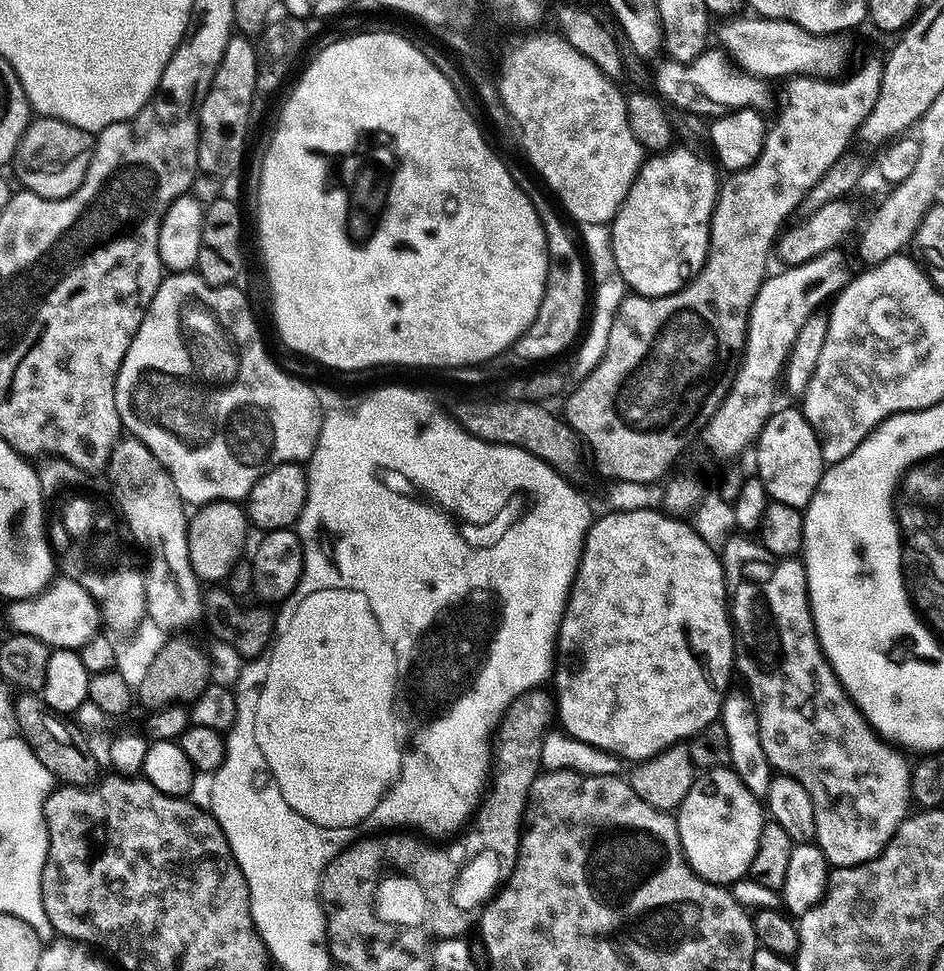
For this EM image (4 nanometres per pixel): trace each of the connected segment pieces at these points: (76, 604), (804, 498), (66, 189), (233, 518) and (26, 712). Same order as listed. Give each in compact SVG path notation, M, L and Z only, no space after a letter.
M67 578L53 579L44 591L28 600L13 600L7 605L8 624L13 633L32 635L53 648L79 650L92 636L101 631L99 608L87 588Z
M777 407L756 438L755 452L754 472L765 487L769 501L777 500L786 506L794 506L801 510L807 508L810 498L818 490L818 482L826 465L818 438L803 411L799 407Z
M42 116L29 123L10 164L16 167L21 189L38 194L44 200L61 200L74 194L85 180L95 149L96 136L93 133L78 130L78 126L70 126L70 122Z
M215 500L199 505L188 518L188 557L198 579L202 582L227 581L230 570L234 570L236 563L245 555L248 532L248 513L237 501Z
M23 693L15 699L15 718L17 718L17 726L19 733L23 737L27 745L33 750L38 757L38 762L46 770L50 770L52 776L67 787L91 787L100 776L98 774L98 762L90 752L90 748L83 735L85 733L75 725L69 727L59 715L56 715L43 699L35 693Z

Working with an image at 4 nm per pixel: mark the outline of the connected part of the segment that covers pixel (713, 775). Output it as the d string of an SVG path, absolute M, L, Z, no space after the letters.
M731 767L701 771L690 786L690 794L682 798L674 815L684 857L688 859L688 865L706 882L731 886L736 880L743 880L751 873L754 850L758 850L758 838L762 838L762 830L766 823L766 808L761 797L755 796Z

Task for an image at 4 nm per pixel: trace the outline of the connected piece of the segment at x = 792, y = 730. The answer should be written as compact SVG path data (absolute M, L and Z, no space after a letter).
M733 534L722 545L719 553L721 564L724 566L724 579L728 585L728 602L732 618L732 631L736 641L736 658L734 661L735 671L748 685L746 691L756 704L758 714L758 730L762 738L762 750L766 750L766 758L772 763L777 773L789 776L798 781L810 794L810 802L814 806L814 826L816 827L816 839L814 843L822 850L822 854L828 859L832 868L858 866L860 863L870 862L876 856L882 854L884 848L894 838L900 823L910 814L913 807L912 799L912 768L909 757L903 751L881 739L876 731L864 720L856 705L849 700L844 693L844 687L838 682L834 670L824 657L820 643L816 637L816 627L812 621L812 611L808 601L808 583L806 582L806 570L803 563L796 558L781 558L770 554L764 549L763 544L744 534Z

